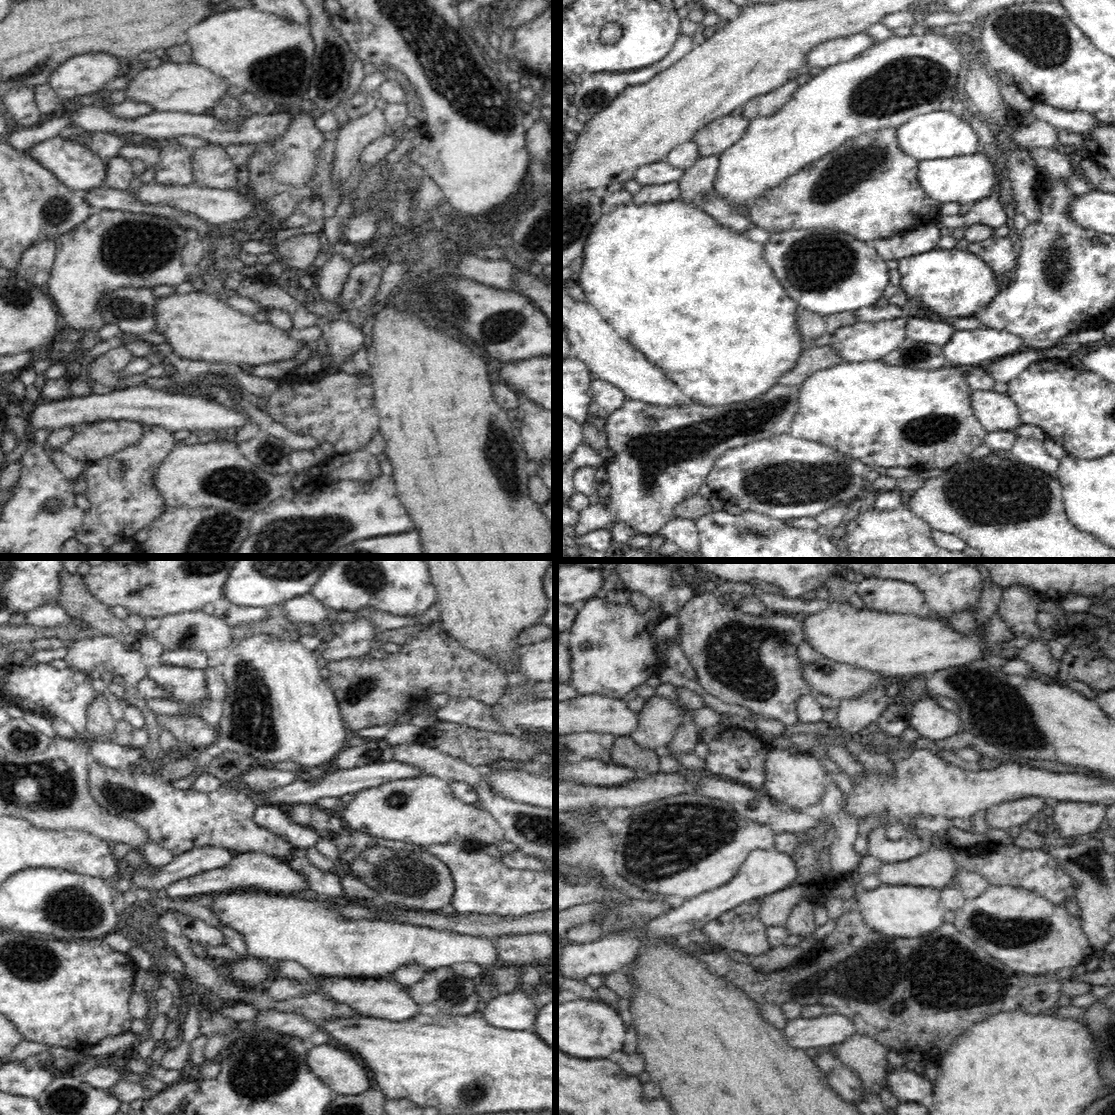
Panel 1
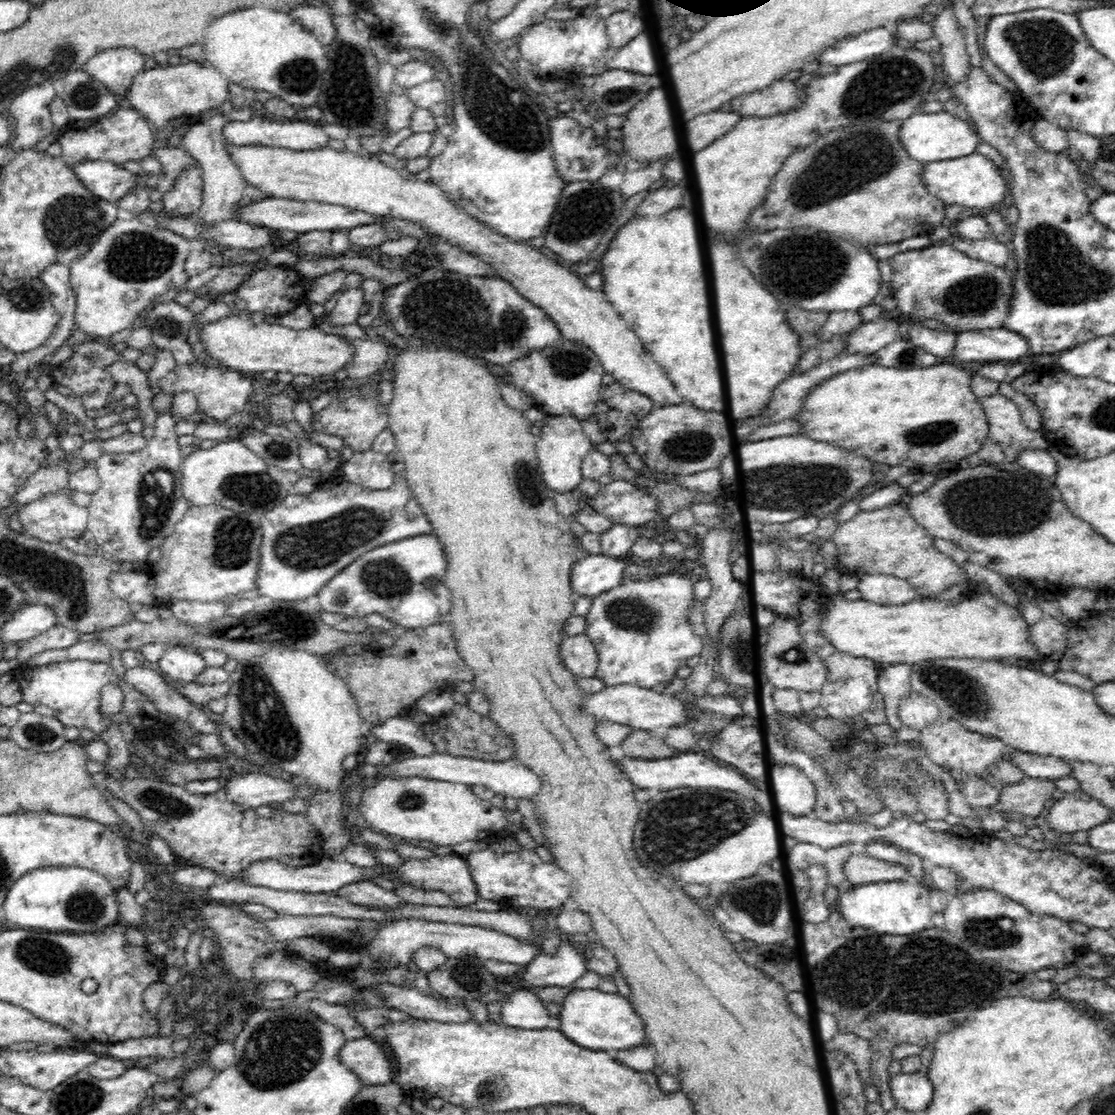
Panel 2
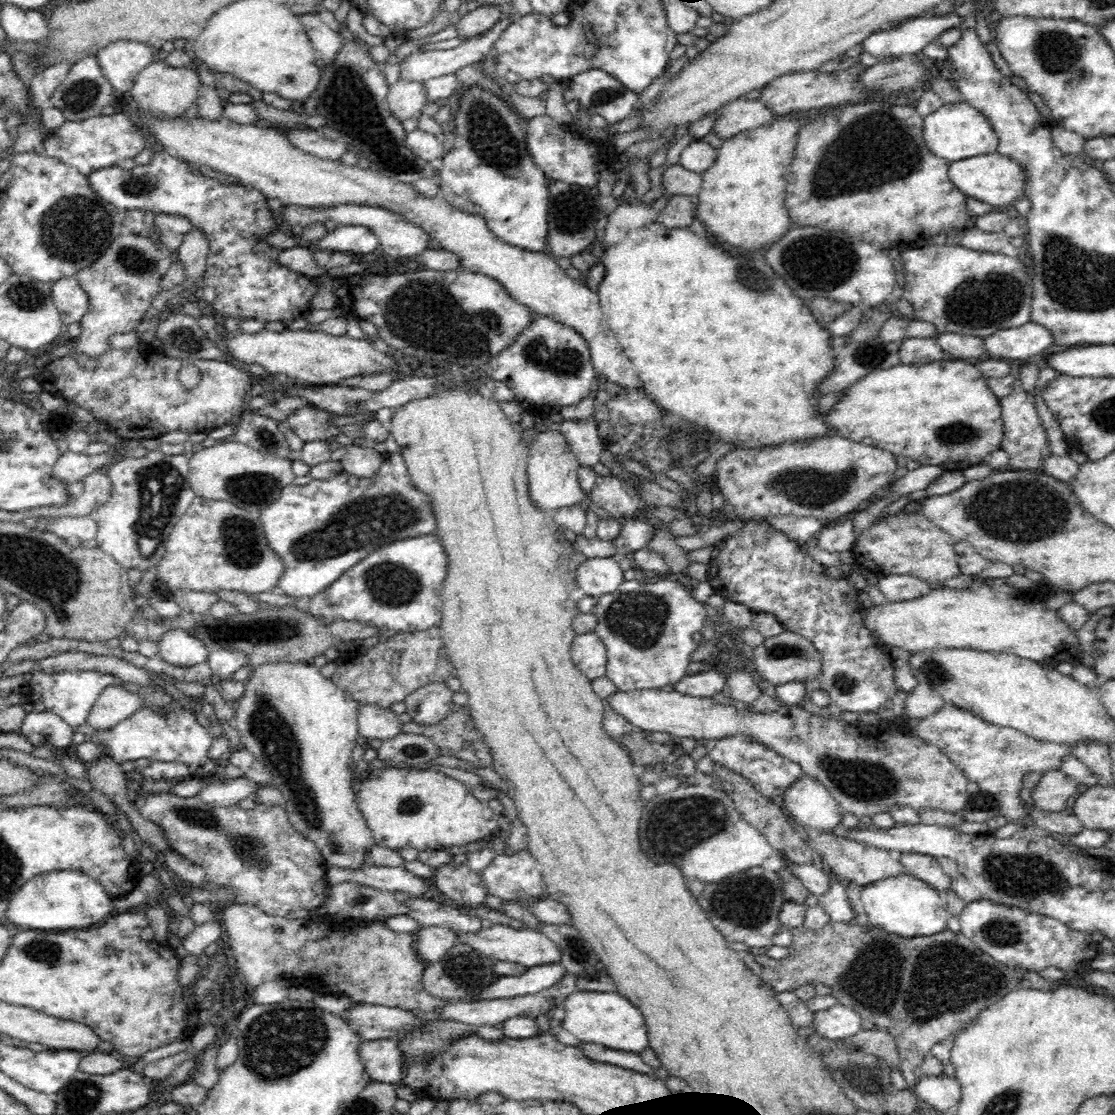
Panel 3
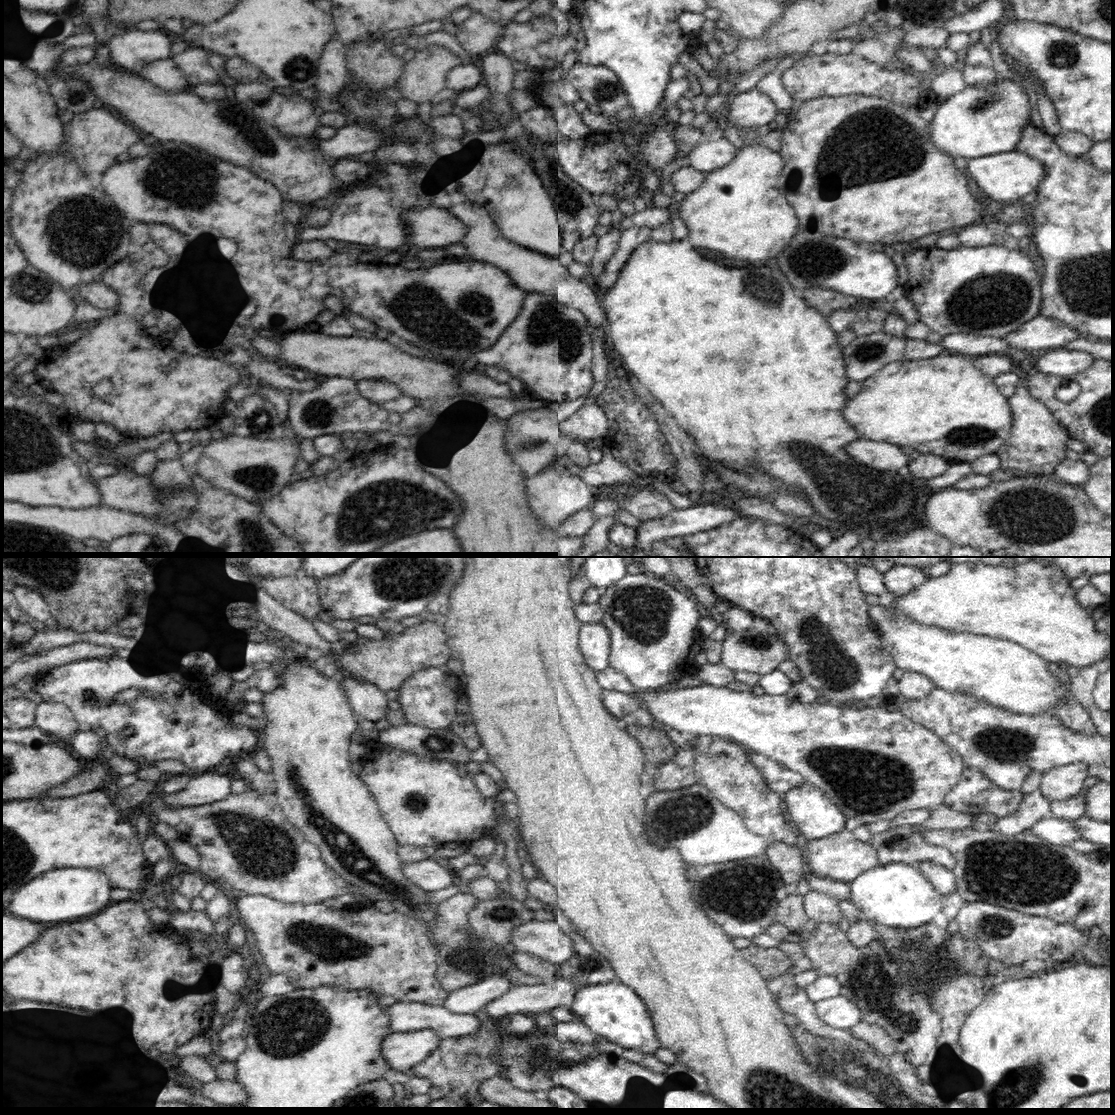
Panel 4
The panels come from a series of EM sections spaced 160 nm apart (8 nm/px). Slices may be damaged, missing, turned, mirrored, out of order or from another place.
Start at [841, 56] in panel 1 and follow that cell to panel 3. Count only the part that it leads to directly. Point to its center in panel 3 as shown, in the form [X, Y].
[908, 37]

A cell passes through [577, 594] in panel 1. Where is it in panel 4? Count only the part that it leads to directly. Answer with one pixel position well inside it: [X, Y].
[603, 567]

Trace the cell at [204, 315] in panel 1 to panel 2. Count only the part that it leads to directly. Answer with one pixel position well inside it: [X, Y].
[244, 347]

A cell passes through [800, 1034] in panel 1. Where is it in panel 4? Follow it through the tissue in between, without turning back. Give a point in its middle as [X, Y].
[838, 1012]

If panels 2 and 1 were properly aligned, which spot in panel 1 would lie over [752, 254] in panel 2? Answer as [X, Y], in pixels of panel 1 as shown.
[774, 250]

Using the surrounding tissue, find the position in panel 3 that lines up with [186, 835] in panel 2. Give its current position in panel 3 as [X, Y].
[184, 835]

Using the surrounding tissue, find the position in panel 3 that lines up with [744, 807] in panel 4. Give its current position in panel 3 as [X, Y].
[750, 815]

